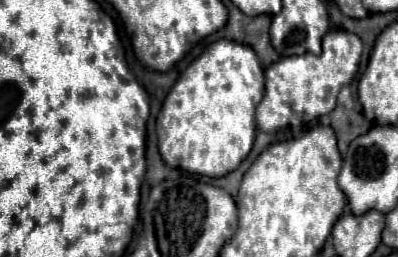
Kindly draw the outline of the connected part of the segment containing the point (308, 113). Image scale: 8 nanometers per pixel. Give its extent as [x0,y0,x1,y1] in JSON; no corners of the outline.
[256,29,362,133]

